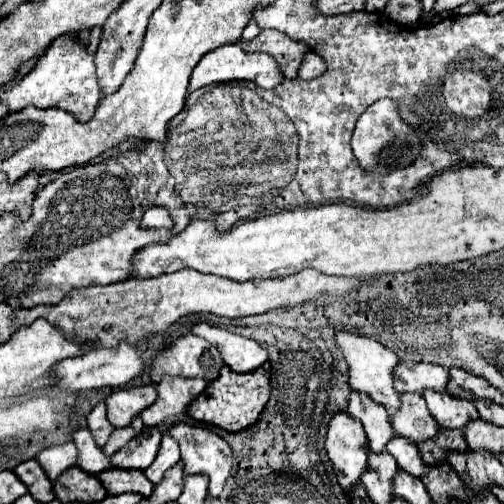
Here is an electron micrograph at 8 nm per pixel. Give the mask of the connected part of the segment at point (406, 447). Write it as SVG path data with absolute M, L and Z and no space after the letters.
M396 435L396 439L392 439L392 443L388 443L388 453L396 459L398 467L404 469L406 473L422 479L428 471L428 467L424 465L418 447L412 447L412 443L408 443L406 439L400 439Z

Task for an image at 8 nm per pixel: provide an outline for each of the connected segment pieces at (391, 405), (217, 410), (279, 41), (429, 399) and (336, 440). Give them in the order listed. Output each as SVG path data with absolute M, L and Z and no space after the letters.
M338 331L336 343L342 349L342 353L348 361L348 367L350 367L350 387L360 393L364 391L374 403L384 405L386 411L390 415L394 415L400 409L400 395L394 389L394 369L398 365L398 357L390 349L380 345L378 341L360 337L360 335L354 335L348 331Z
M264 363L262 367L258 367L252 373L234 373L232 369L228 369L224 365L218 379L212 381L196 397L196 403L192 403L188 413L196 421L210 423L210 425L220 427L220 429L230 431L230 433L238 433L242 429L252 427L258 421L258 417L264 411L268 399L270 399L270 363Z
M264 29L252 41L242 43L244 51L270 51L270 55L280 63L280 69L288 79L298 77L300 63L310 47L304 41L294 41L286 33L276 29Z
M426 391L424 399L428 403L428 411L432 411L434 419L442 429L460 429L464 431L470 421L480 419L474 403L464 403L462 399L452 399L452 395Z
M348 413L336 415L328 425L326 451L340 487L346 495L352 493L368 471L368 439L360 423L352 421Z

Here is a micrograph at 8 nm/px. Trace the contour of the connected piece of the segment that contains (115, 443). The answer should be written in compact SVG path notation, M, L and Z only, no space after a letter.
M136 417L128 427L114 429L114 433L110 435L108 443L104 445L104 453L106 453L108 457L112 457L112 455L114 455L118 449L122 449L130 439L134 439L142 429L144 429L144 423L142 423L140 417Z

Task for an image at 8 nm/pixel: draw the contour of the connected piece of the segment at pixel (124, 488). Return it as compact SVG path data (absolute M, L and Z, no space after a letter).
M114 467L112 471L102 471L98 479L104 483L110 495L140 493L142 497L150 497L154 487L152 483L148 483L148 477L142 471L120 471L118 467Z

